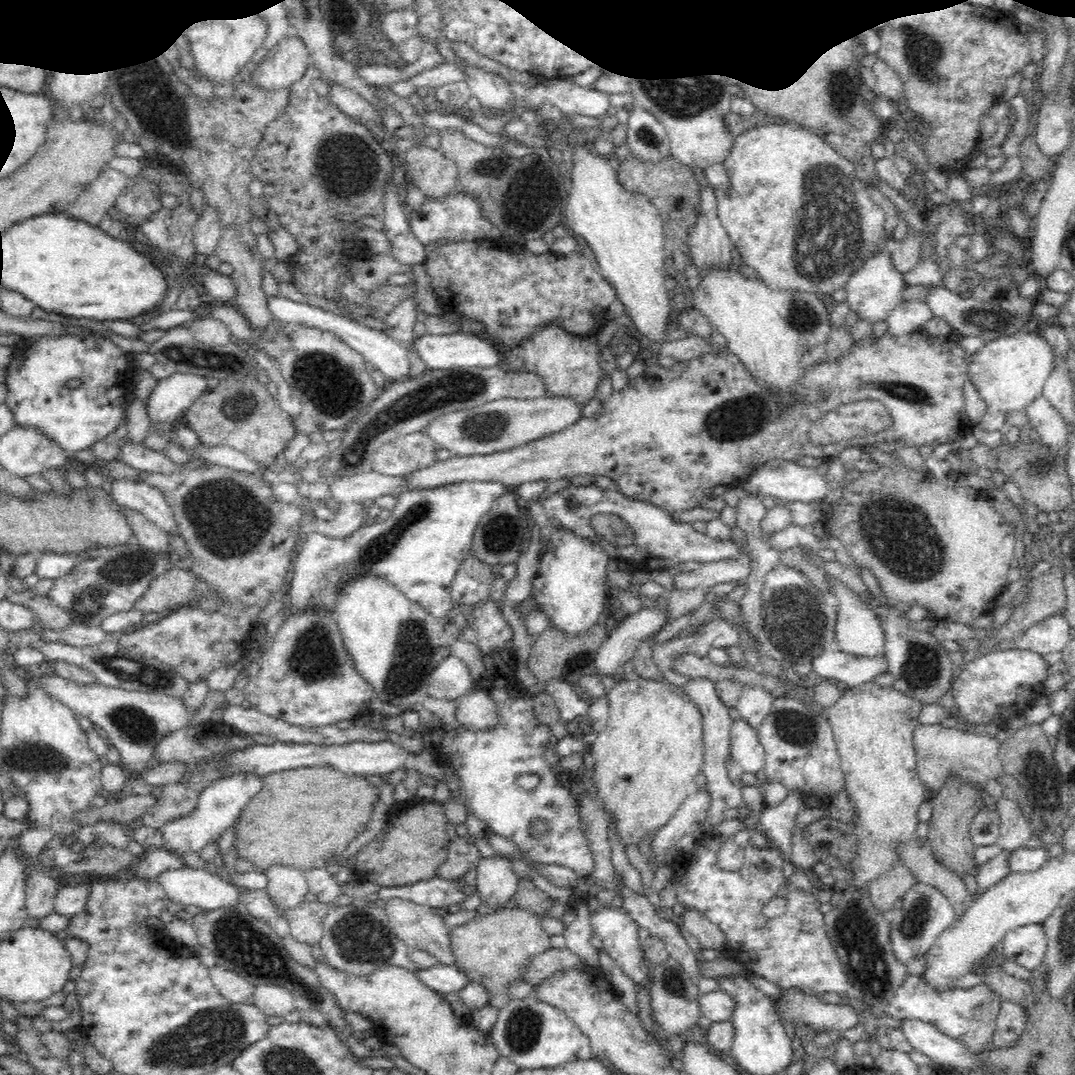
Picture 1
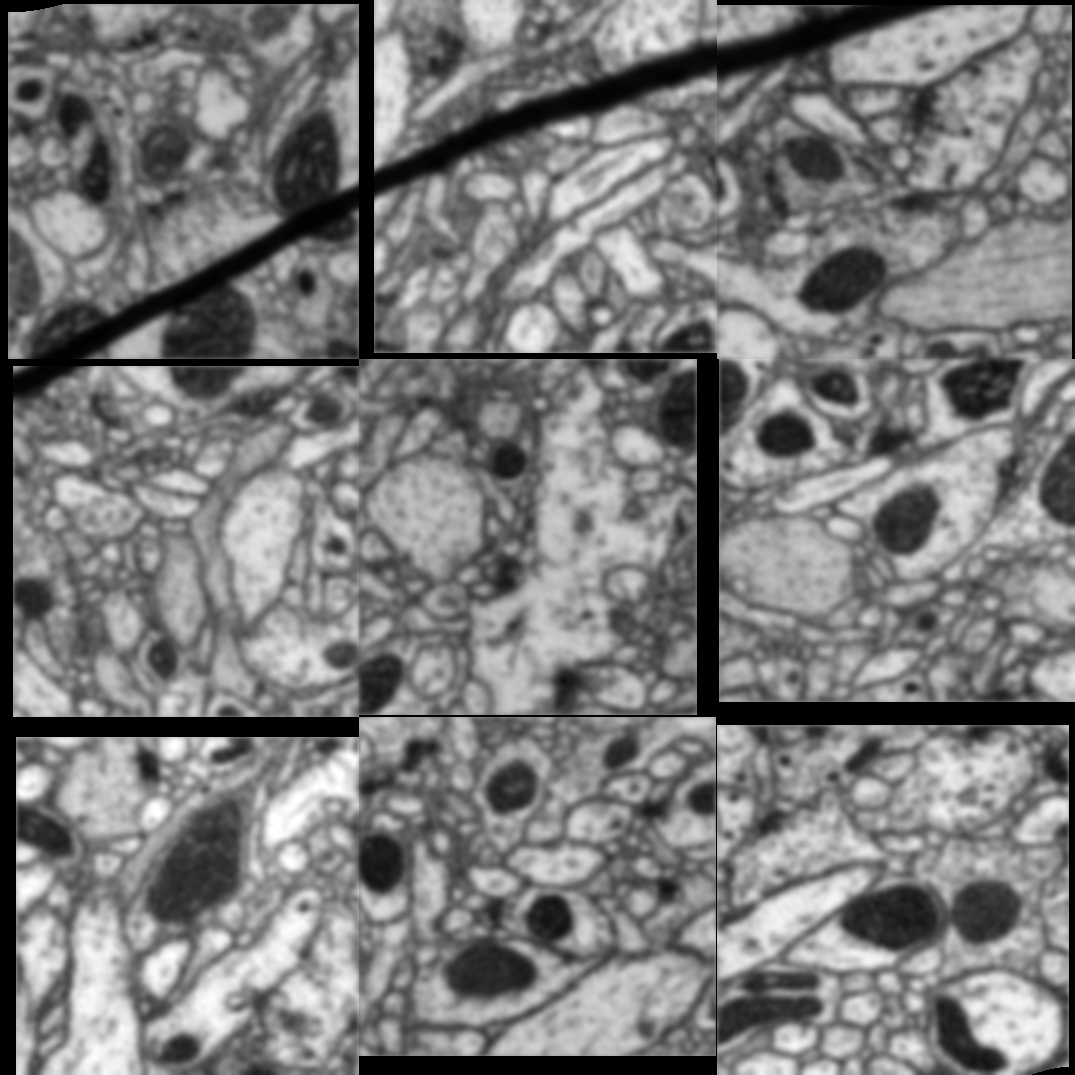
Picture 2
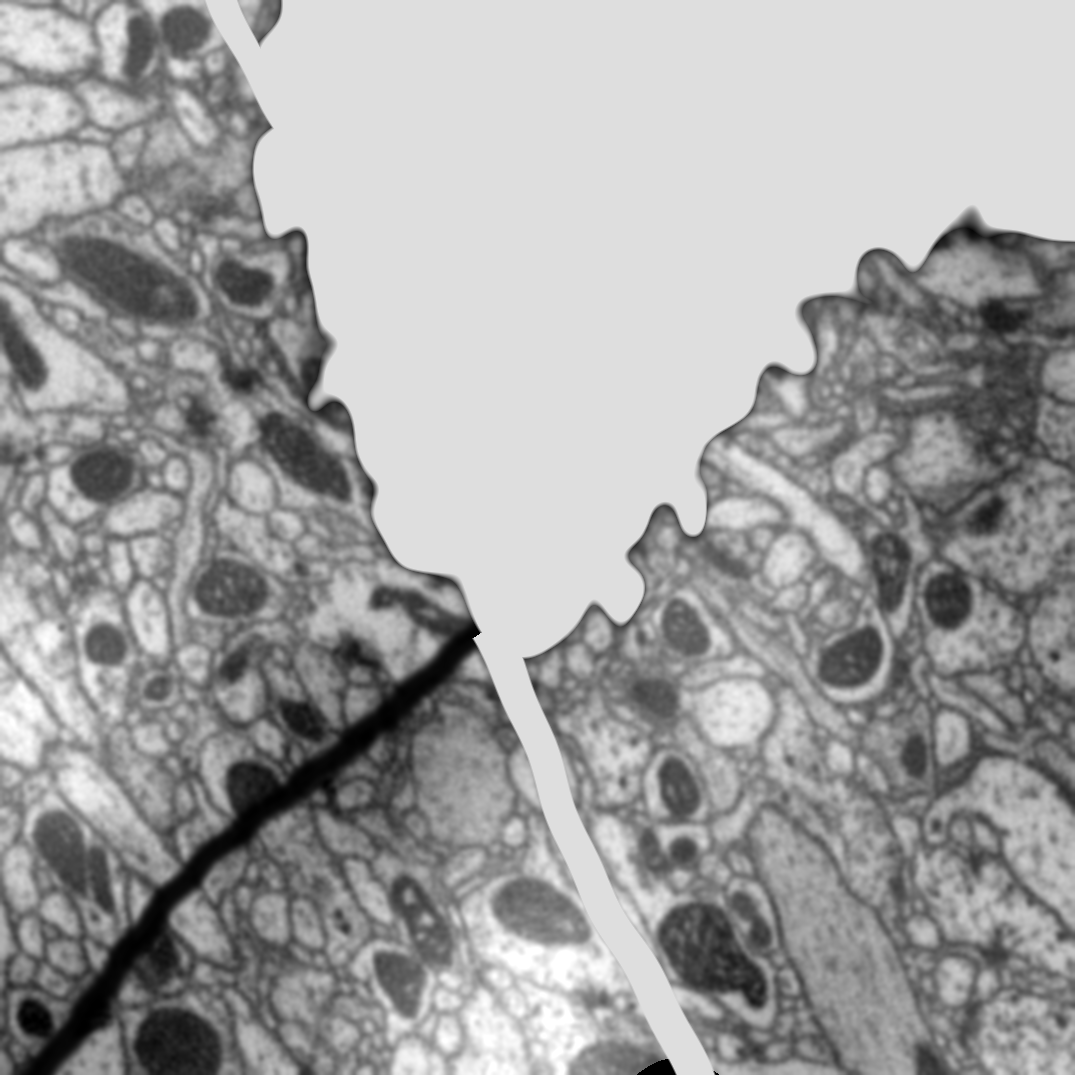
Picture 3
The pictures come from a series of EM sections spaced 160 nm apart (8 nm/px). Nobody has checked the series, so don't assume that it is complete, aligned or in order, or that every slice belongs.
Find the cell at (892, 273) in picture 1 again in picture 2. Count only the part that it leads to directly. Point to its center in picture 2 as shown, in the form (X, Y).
(219, 108)

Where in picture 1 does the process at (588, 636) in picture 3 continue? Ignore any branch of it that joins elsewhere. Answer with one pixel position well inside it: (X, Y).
(451, 680)

